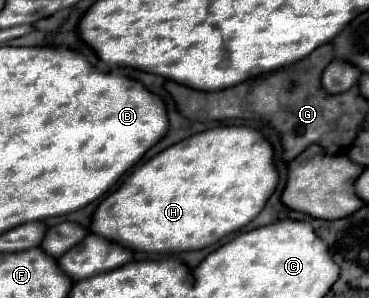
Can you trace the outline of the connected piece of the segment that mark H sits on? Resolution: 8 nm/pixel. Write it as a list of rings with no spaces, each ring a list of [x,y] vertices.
[[[244,125],[212,127],[164,149],[162,153],[140,165],[118,191],[108,195],[98,205],[92,217],[90,231],[126,245],[132,251],[174,253],[202,249],[246,227],[262,211],[278,181],[280,175],[274,163],[274,147],[266,139],[266,135]]]

